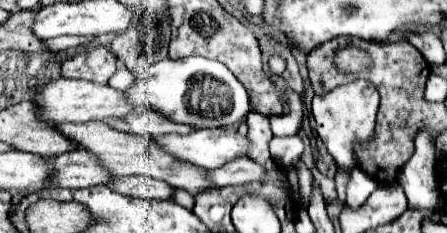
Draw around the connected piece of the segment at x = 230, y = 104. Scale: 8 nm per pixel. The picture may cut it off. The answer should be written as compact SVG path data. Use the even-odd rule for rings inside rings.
M206 57L162 59L150 65L142 79L128 89L128 101L132 105L152 105L172 121L204 127L230 127L238 125L250 111L250 101L244 85L226 69L220 61Z

